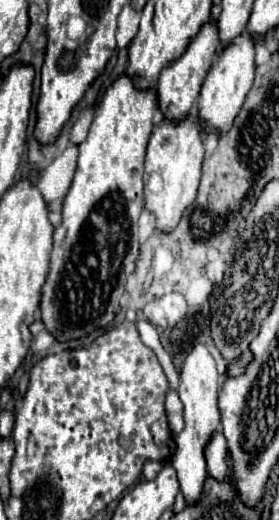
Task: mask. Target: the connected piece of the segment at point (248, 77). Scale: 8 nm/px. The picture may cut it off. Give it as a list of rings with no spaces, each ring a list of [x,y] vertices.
[[[248,33],[238,35],[238,39],[234,39],[234,43],[230,43],[230,47],[226,47],[226,51],[218,51],[216,53],[216,61],[210,65],[210,71],[206,75],[206,81],[202,85],[200,91],[200,99],[198,99],[198,115],[202,119],[204,131],[228,131],[232,127],[234,117],[238,115],[252,83],[254,83],[254,37]]]

